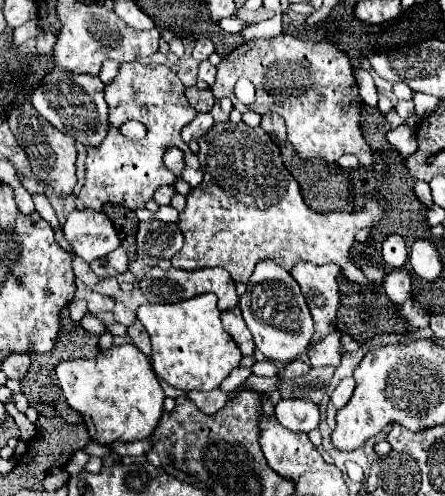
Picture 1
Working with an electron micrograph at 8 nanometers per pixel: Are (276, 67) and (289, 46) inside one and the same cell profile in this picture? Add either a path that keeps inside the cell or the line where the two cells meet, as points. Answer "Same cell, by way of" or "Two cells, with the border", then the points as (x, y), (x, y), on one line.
Same cell, by way of (283, 57)

